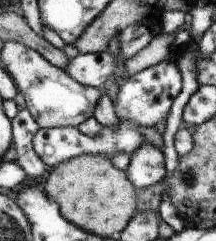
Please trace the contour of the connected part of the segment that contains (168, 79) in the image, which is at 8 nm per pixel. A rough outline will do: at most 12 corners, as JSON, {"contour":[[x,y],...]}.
{"contour":[[167,59],[119,87],[118,124],[96,136],[40,127],[32,140],[45,166],[81,155],[132,156],[141,127],[165,122],[183,81]]}

